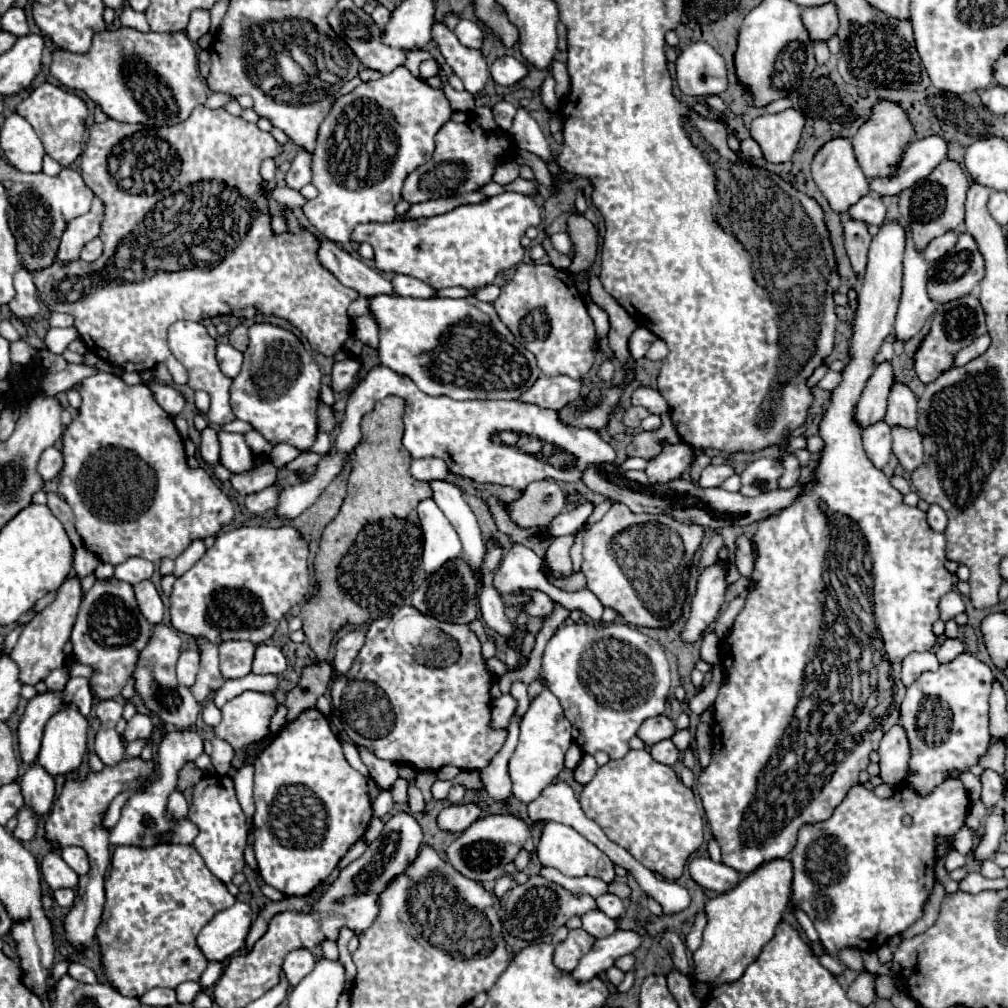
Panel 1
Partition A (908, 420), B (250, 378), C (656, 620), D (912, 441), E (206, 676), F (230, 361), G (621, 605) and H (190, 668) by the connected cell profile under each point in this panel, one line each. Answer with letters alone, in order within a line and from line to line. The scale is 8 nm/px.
A
B
C G
D
E
F
H

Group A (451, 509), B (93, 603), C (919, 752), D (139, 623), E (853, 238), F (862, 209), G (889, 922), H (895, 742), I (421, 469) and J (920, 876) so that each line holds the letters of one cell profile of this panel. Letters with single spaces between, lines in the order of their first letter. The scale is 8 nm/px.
A
B D
C
E
F
G J
H
I

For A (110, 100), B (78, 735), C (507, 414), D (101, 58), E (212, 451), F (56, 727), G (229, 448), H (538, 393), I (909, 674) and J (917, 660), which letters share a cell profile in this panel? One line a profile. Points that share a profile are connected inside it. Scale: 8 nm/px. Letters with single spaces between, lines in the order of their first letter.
A D
B F
C
E
G
H
I J

